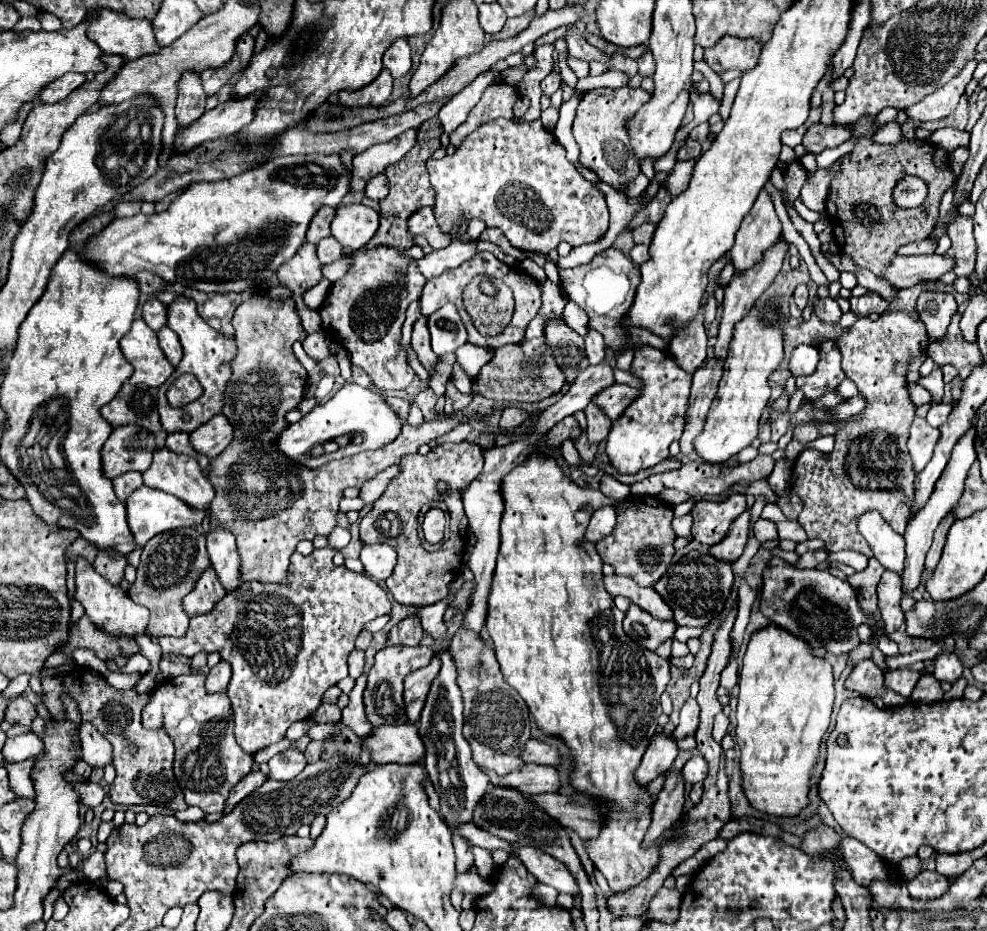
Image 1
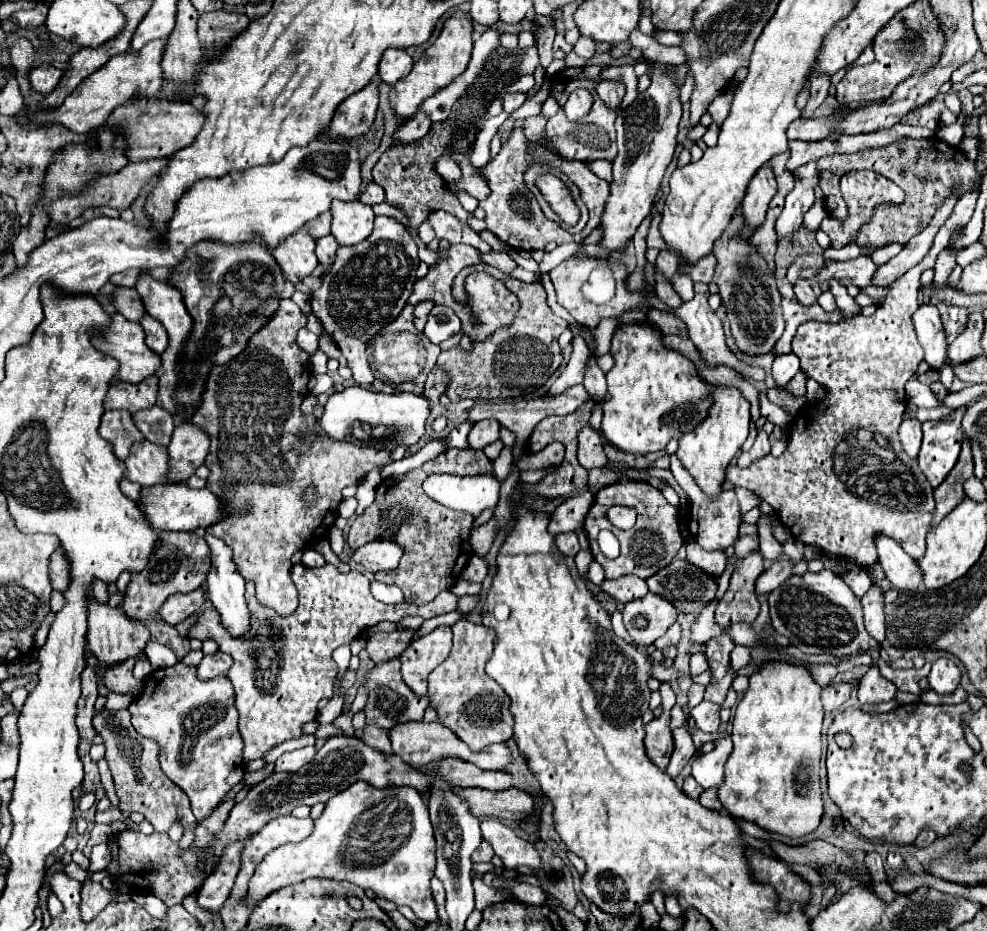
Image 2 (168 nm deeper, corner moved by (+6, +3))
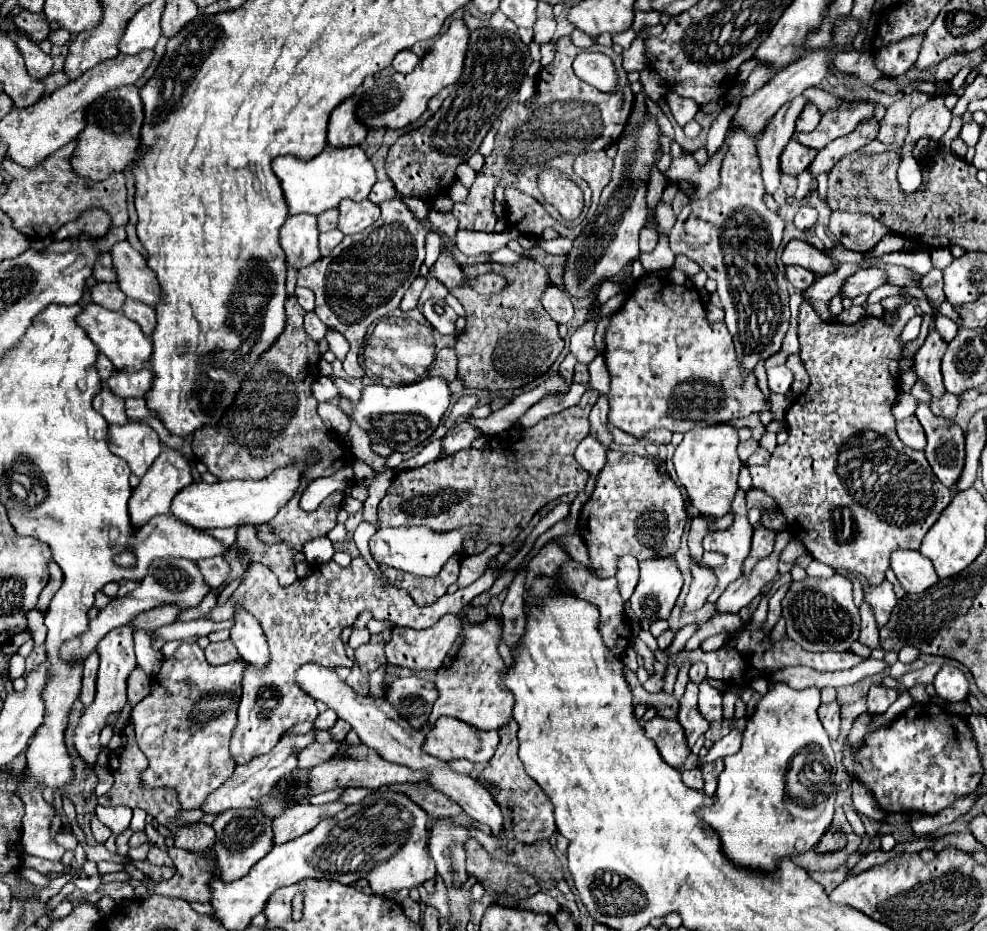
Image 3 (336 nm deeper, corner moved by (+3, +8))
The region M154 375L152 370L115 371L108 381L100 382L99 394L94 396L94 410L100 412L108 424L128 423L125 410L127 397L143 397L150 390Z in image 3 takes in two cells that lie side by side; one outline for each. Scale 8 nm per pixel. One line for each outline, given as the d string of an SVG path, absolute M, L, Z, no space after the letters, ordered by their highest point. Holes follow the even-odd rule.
M142 368L141 371L115 371L105 383L118 397L143 397L150 390L154 375L152 370Z
M100 382L99 394L94 396L94 410L100 412L108 424L124 425L128 423L125 399L114 394L108 384Z

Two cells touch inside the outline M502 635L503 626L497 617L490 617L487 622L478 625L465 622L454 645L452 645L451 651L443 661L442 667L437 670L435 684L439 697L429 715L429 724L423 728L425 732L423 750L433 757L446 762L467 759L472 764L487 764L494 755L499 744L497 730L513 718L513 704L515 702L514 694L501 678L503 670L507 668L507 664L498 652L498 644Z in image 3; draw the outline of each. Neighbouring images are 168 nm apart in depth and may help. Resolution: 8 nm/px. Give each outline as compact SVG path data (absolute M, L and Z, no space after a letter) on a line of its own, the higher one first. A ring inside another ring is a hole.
M490 617L487 622L478 625L464 623L442 667L437 670L435 684L439 697L429 715L429 724L435 725L438 718L450 716L489 731L500 729L513 718L514 694L501 678L503 670L507 668L498 652L502 635L503 626L497 617Z
M442 716L436 720L435 725L427 724L423 728L425 743L423 750L428 754L446 762L456 762L457 759L467 759L476 763L488 763L499 744L499 734L495 729L484 731L473 725L465 723L456 717Z

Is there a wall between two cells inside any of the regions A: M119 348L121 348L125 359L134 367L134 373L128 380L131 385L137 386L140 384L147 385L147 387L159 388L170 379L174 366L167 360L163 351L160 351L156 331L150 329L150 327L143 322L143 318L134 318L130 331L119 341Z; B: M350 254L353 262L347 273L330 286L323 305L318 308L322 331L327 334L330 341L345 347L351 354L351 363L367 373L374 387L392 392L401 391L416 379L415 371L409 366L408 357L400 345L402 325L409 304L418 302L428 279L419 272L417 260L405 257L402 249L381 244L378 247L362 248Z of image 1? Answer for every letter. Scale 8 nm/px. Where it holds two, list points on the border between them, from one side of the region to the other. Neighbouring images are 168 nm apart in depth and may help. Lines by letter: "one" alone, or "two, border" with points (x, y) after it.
A: one
B: one

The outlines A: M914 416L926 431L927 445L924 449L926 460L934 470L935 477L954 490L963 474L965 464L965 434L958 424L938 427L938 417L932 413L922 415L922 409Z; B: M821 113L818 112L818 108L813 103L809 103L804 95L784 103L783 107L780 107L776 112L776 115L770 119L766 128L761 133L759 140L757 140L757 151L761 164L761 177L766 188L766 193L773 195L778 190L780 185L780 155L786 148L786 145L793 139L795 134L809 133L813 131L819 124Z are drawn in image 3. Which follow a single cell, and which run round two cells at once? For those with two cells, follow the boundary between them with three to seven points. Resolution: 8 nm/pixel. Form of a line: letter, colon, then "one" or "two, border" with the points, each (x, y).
A: one
B: two, border (809, 103), (797, 116), (794, 125), (795, 133)

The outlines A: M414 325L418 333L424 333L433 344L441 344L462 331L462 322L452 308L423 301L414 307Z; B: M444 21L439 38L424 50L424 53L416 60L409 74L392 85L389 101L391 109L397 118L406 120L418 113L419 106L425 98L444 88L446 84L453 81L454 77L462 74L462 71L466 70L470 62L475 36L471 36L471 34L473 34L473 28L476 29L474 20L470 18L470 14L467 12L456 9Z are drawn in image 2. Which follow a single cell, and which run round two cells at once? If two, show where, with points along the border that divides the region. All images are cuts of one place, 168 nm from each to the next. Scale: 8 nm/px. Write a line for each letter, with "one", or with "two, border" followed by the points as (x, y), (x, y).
A: two, border (434, 305), (428, 312), (423, 326), (424, 332)
B: one

